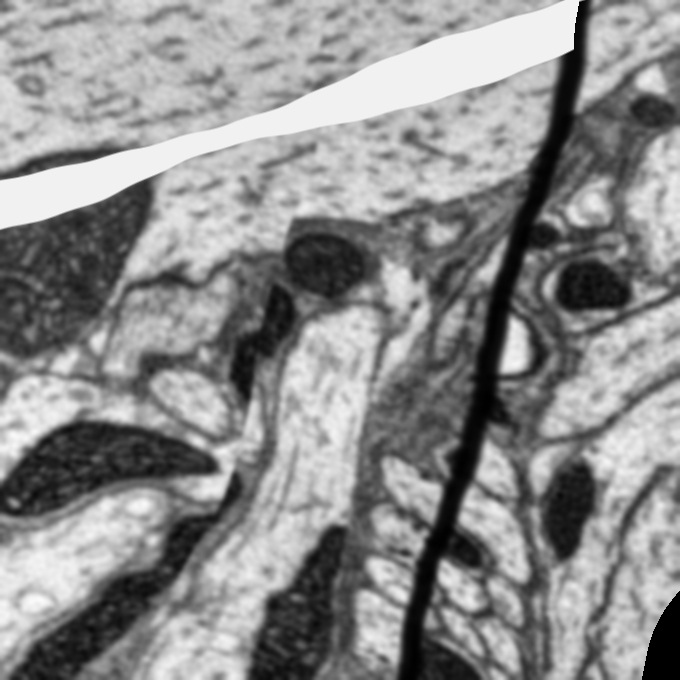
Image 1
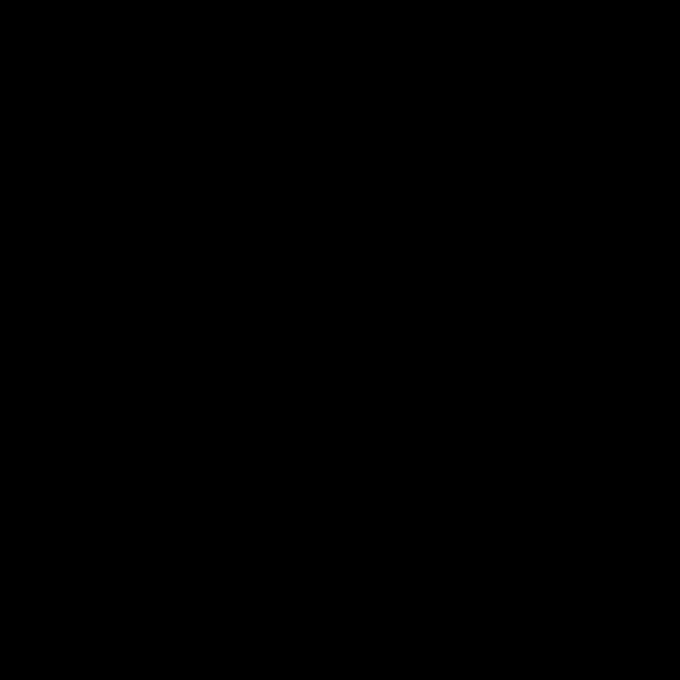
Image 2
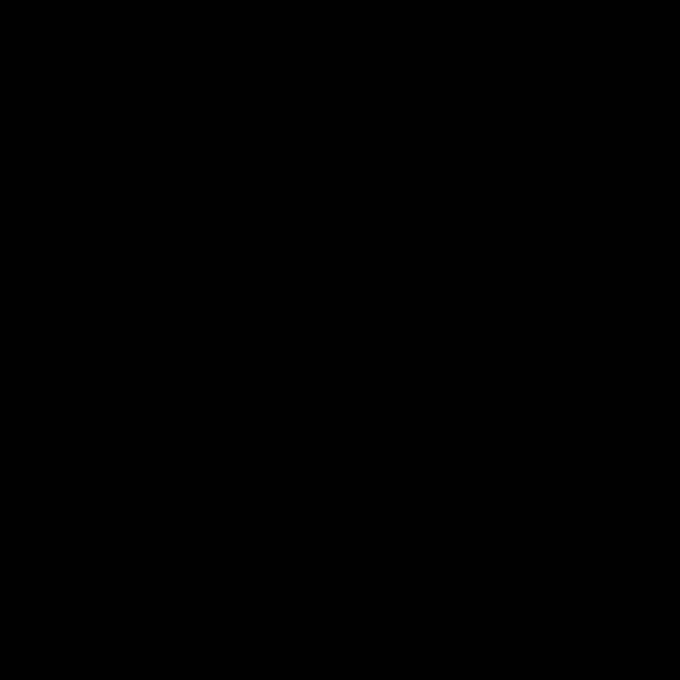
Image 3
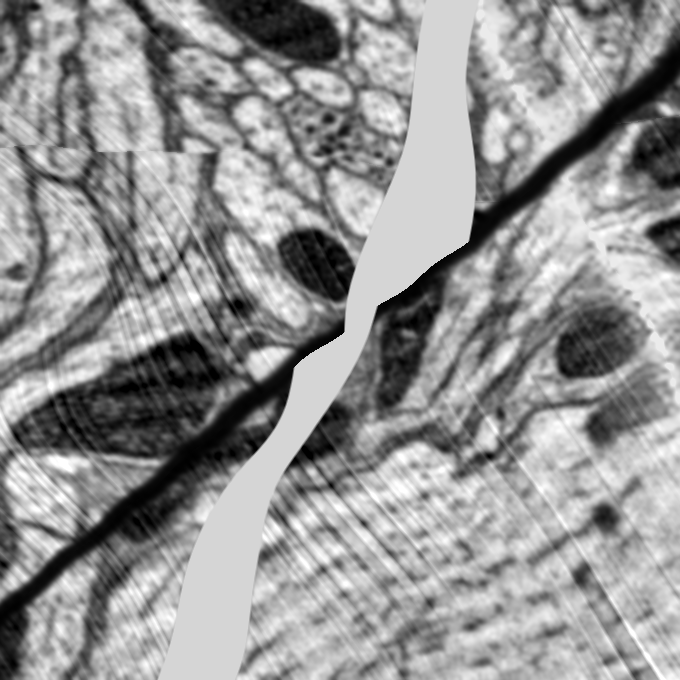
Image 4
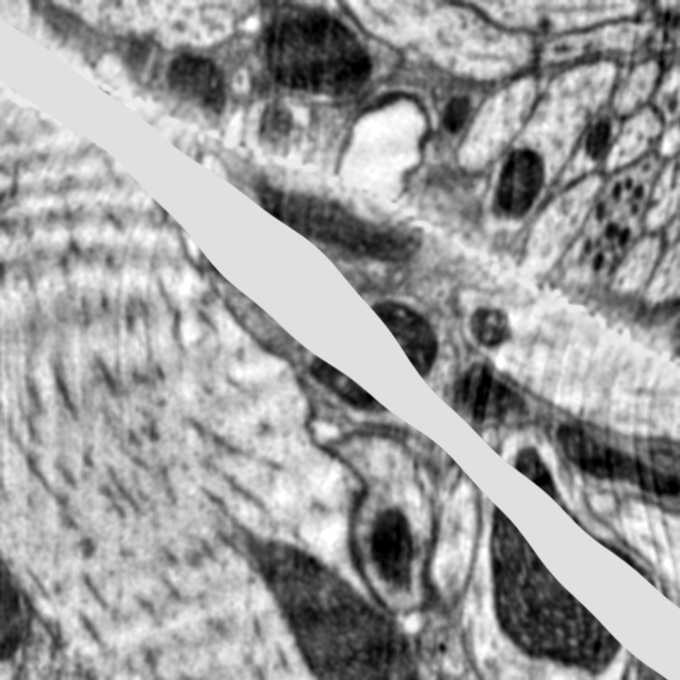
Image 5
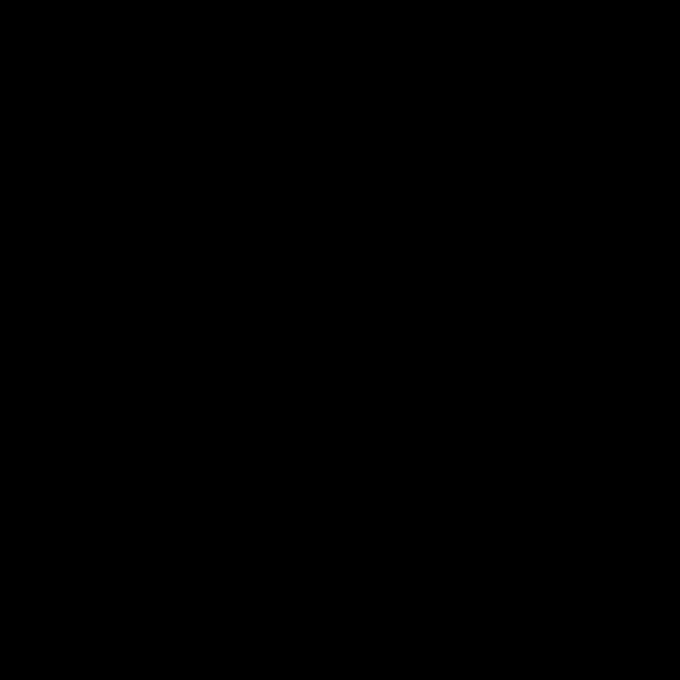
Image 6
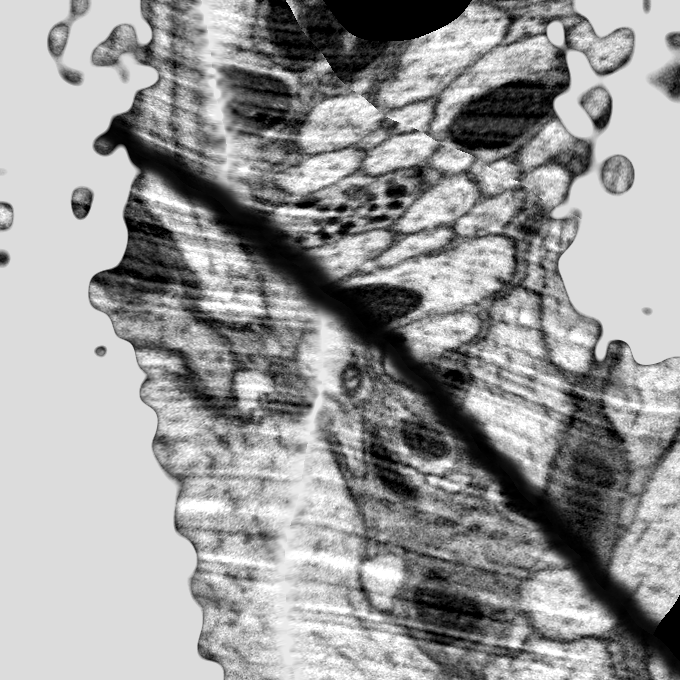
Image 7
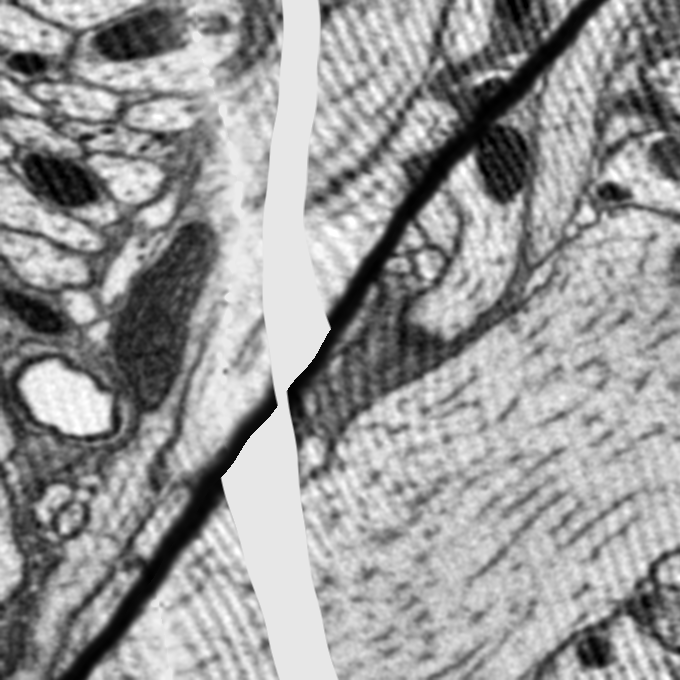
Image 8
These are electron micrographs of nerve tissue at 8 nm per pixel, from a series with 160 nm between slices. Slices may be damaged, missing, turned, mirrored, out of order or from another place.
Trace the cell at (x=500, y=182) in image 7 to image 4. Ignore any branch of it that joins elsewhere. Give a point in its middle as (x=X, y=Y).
(x=211, y=77)

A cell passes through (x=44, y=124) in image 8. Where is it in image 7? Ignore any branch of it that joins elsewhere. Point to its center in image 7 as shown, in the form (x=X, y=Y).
(x=441, y=205)

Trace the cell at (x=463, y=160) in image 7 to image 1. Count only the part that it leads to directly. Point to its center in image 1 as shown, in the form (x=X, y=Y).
(x=457, y=623)

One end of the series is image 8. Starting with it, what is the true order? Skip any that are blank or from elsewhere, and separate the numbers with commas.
8, 1, 5, 4, 7

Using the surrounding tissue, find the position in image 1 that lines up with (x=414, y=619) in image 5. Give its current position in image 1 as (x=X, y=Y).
(x=111, y=312)

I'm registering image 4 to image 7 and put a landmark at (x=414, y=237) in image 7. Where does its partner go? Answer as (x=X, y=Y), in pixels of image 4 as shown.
(x=322, y=187)

